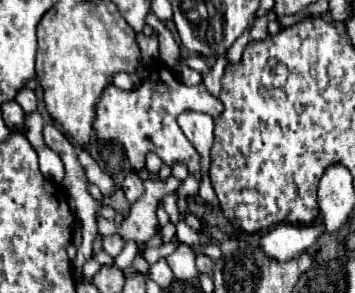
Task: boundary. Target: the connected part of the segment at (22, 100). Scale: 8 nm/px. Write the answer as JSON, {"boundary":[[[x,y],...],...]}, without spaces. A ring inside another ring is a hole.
{"boundary":[[[23,87],[19,93],[17,93],[17,103],[25,109],[25,113],[31,113],[31,111],[35,111],[37,109],[37,97],[35,97],[35,93],[31,91],[31,89],[27,89],[27,87]]]}

